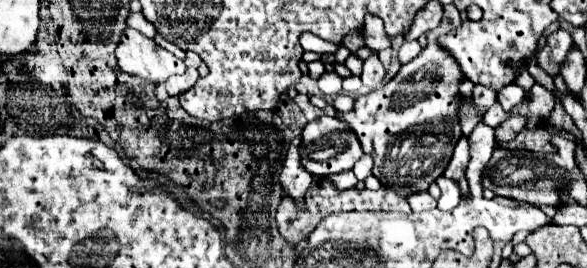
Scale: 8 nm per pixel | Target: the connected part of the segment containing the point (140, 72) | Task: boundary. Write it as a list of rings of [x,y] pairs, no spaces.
[[[126,27],[126,31],[120,37],[120,43],[116,47],[116,59],[118,59],[118,67],[122,71],[126,71],[130,75],[144,77],[146,81],[152,81],[152,83],[164,83],[170,75],[184,73],[184,69],[186,69],[182,59],[178,59],[176,55],[168,53],[166,49],[162,49],[154,39],[142,35],[140,31],[130,29],[130,27]]]

